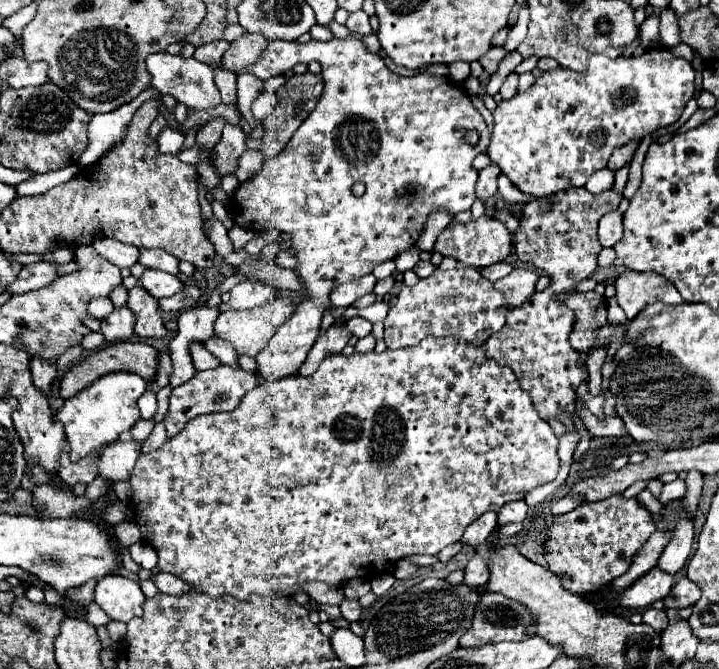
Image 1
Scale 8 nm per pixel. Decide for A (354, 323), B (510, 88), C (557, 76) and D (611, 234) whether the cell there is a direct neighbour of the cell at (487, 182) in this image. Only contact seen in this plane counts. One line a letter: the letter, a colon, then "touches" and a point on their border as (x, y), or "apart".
A: apart
B: apart
C: touches (496, 165)
D: apart

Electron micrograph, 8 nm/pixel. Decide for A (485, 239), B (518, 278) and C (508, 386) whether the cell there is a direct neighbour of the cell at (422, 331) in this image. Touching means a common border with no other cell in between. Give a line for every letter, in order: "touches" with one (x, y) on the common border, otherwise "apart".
A: touches (469, 266)
B: touches (501, 295)
C: touches (436, 336)

